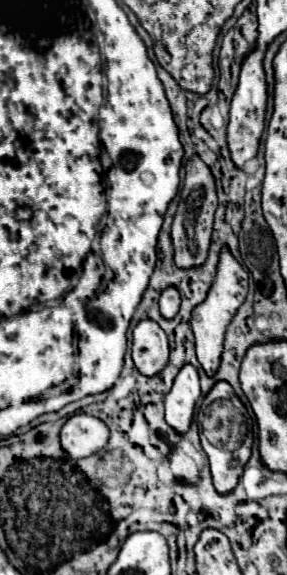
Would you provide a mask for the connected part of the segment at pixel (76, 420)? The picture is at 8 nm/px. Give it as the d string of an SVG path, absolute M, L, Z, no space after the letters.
M89 414L71 416L59 432L61 448L75 460L99 452L107 440L109 428L99 418Z

